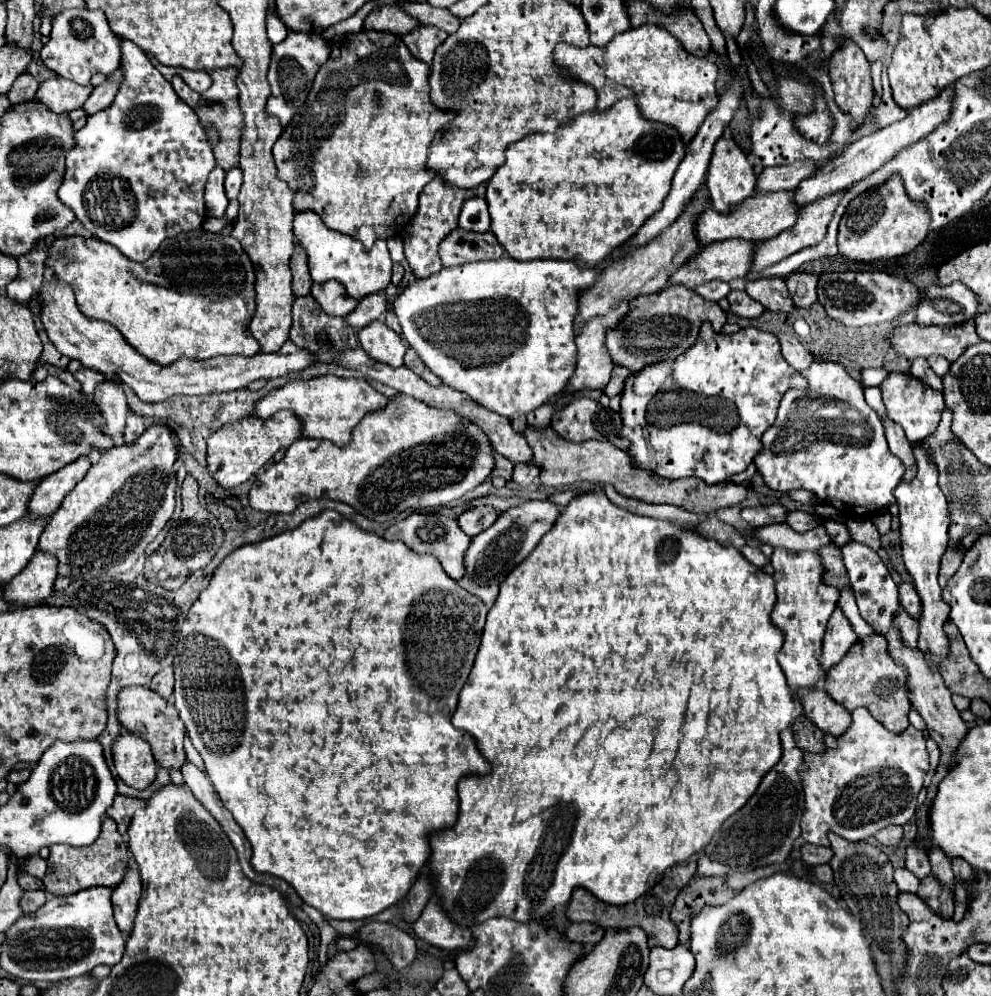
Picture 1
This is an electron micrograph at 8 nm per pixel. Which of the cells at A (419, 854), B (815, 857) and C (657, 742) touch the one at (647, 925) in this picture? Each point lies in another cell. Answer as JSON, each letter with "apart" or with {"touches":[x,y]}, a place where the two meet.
{"A":"apart","B":"apart","C":{"touches":[626,903]}}

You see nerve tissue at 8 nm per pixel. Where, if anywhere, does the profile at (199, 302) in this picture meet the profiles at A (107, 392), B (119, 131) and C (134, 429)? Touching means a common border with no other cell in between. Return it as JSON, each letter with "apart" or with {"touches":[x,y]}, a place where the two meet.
{"A":"apart","B":{"touches":[152,255]},"C":"apart"}

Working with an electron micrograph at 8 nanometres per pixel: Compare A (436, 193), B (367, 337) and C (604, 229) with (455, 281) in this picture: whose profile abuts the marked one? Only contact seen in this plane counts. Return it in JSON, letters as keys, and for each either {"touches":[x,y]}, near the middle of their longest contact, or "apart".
{"A":{"touches":[429,274]},"B":{"touches":[403,340]},"C":{"touches":[560,260]}}

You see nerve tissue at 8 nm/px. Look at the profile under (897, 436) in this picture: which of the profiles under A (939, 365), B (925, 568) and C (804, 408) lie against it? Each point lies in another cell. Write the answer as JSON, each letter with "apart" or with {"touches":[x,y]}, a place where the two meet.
{"A":"apart","B":{"touches":[916,467]},"C":{"touches":[891,451]}}

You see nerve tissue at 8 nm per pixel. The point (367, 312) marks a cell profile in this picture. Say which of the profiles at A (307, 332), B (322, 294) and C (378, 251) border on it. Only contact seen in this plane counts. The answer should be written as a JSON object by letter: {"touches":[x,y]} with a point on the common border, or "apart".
{"A":{"touches":[349,324]},"B":{"touches":[353,310]},"C":{"touches":[371,294]}}

